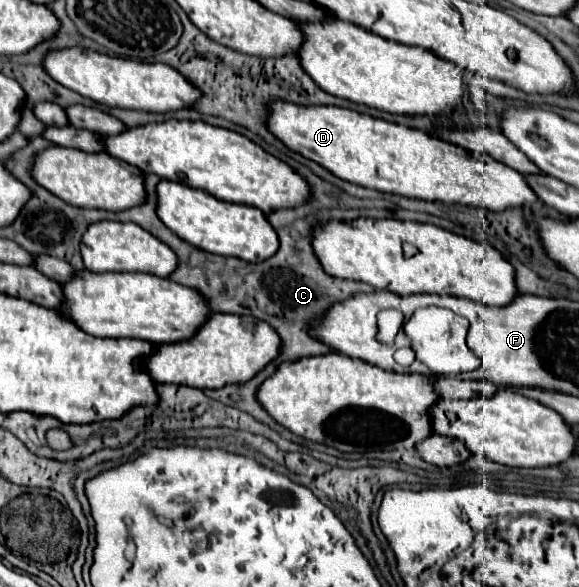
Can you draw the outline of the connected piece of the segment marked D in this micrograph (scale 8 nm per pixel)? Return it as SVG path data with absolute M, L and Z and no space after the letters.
M272 102L270 122L266 126L270 126L270 134L288 150L364 188L406 198L484 206L488 210L522 208L538 200L520 172L496 162L488 154L472 154L422 130L398 126L348 108Z

